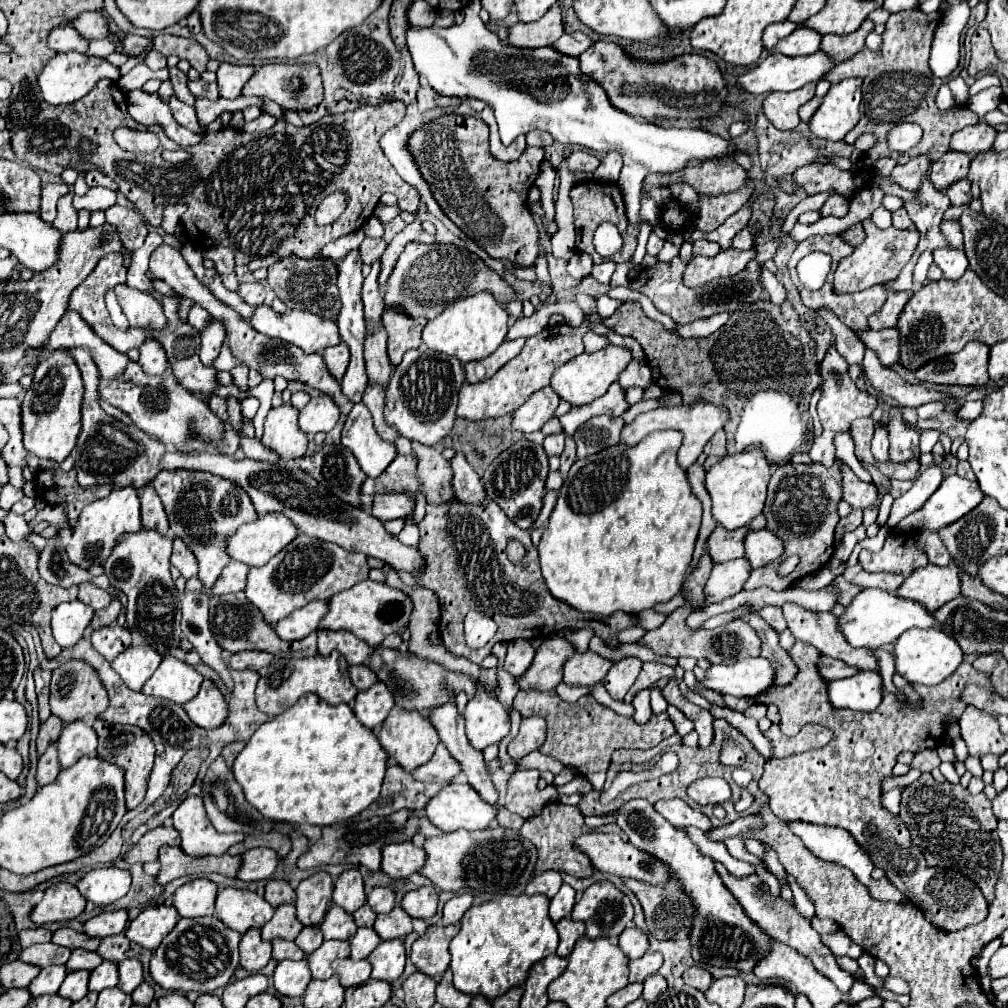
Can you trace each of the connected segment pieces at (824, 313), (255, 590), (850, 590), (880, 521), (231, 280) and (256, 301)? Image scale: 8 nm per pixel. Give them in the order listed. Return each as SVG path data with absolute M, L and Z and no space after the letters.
M819 310L817 312L825 322L827 322L827 326L833 330L833 334L835 334L835 338L837 338L837 344L835 344L835 348L837 348L837 352L847 360L847 364L861 364L861 360L863 360L863 356L865 356L865 346L861 344L861 340L859 338L855 338L855 334L851 332L851 328L847 328L845 324L841 324L835 316L833 316L833 312L829 312L829 310Z
M299 534L287 548L283 548L283 552L273 556L265 566L249 570L245 596L255 608L263 612L263 620L273 626L279 620L287 618L293 610L309 604L311 600L327 600L333 594L339 594L367 578L369 566L365 554L347 552L337 544Z
M842 575L838 576L833 583L838 590L838 603L844 607L849 606L851 600L863 590L863 588L846 581Z
M885 494L885 496L883 496L883 502L881 502L879 516L877 516L877 520L875 520L875 524L877 524L877 526L883 526L883 524L887 522L889 512L891 512L891 504L893 504L893 498L891 498L889 494Z
M221 245L216 248L215 246L211 247L205 250L203 258L215 262L215 270L219 272L221 282L223 282L225 288L229 288L229 290L237 290L239 282L237 282L235 272L233 272L233 268L235 268L235 260L233 260L233 252L231 252L231 248Z
M251 282L251 284L241 284L237 294L249 304L249 306L259 306L265 300L265 288L261 282Z

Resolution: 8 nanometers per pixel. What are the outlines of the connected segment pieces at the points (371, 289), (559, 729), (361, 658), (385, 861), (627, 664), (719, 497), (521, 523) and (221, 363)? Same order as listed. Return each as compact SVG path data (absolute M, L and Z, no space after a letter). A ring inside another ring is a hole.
M373 262L371 274L363 280L363 288L361 288L361 300L365 306L365 318L369 326L379 322L383 314L383 296L377 284L377 276L379 276L379 262Z
M555 690L549 692L519 692L513 702L515 710L521 716L541 716L547 722L547 740L539 748L541 754L551 756L559 760L563 766L575 768L579 774L583 774L593 788L601 790L605 784L605 774L609 768L611 754L619 748L637 748L637 750L649 750L655 748L663 738L669 738L675 734L675 728L667 716L663 714L653 714L649 724L641 726L633 718L625 718L621 714L615 714L613 710L601 706L593 696L583 696L575 704L563 702Z
M319 630L317 638L317 650L321 656L329 656L333 650L337 650L349 664L363 664L371 654L371 646L363 644L347 630Z
M407 842L387 844L381 852L381 870L391 878L407 878L413 872L419 872L419 868L425 864L425 850L413 846Z
M623 658L621 662L615 662L611 666L611 670L607 672L603 686L607 688L609 696L615 700L623 700L623 696L629 692L629 688L633 686L635 678L641 672L641 660L639 658Z
M751 450L733 456L721 458L721 462L713 464L705 474L705 488L713 502L713 518L727 530L741 528L749 524L763 510L763 502L767 496L767 484L771 478L771 466L765 460L763 452Z
M521 438L489 464L489 468L483 474L485 492L491 500L495 500L501 506L501 510L519 528L527 530L535 522L535 518L539 516L539 510L543 506L543 490L545 490L547 472L549 472L549 464L547 464L545 450L539 444L533 444L525 438Z
M225 340L225 344L223 344L223 348L221 348L221 352L219 352L219 356L215 358L215 364L211 364L211 366L213 366L215 370L231 370L231 368L235 368L235 366L239 366L239 364L243 364L243 362L233 356L233 352L231 352L227 340Z

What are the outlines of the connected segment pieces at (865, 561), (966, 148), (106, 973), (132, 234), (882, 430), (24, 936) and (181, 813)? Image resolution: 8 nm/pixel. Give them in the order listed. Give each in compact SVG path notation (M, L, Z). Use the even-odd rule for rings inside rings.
M891 532L881 552L873 554L869 550L861 550L859 564L865 572L895 572L909 576L913 570L927 566L929 562L925 552L915 546L915 532L899 536Z
M979 122L975 126L967 126L965 130L959 130L951 138L951 150L965 152L965 154L979 154L993 146L997 132L991 124Z
M103 962L89 976L89 992L101 992L105 988L117 986L117 964Z
M111 206L107 212L107 222L113 224L119 232L119 240L123 240L123 248L133 252L141 248L149 231L142 217L135 210L127 210L121 206Z
M877 426L875 434L873 434L873 444L871 444L871 454L875 456L875 460L879 462L887 462L889 460L889 438L887 438L887 428L885 426Z
M31 928L31 930L19 932L21 948L33 946L33 944L43 944L43 942L51 942L51 932L47 928Z
M187 796L179 808L173 812L171 822L181 834L181 848L189 856L221 856L233 844L239 844L243 834L221 834L215 832L213 824L207 818L203 800L199 796Z

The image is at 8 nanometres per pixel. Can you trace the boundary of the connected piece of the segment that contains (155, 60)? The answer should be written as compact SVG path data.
M154 49L147 54L144 61L151 70L159 70L167 66L167 58Z

